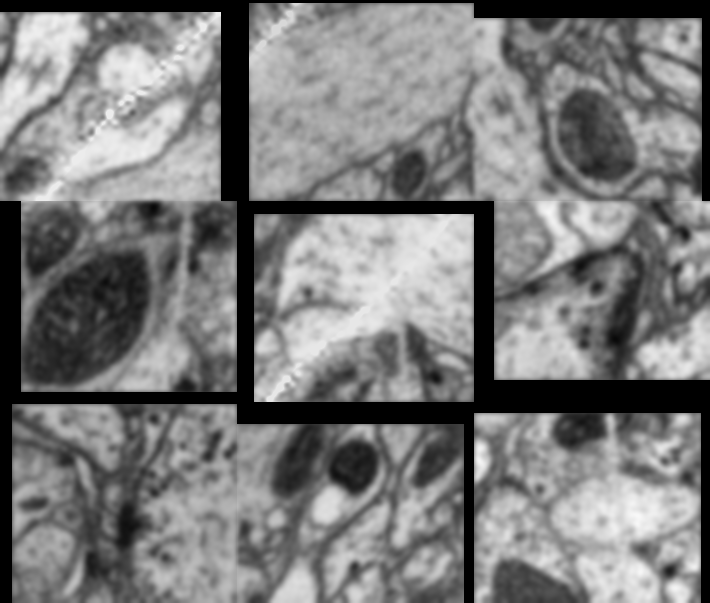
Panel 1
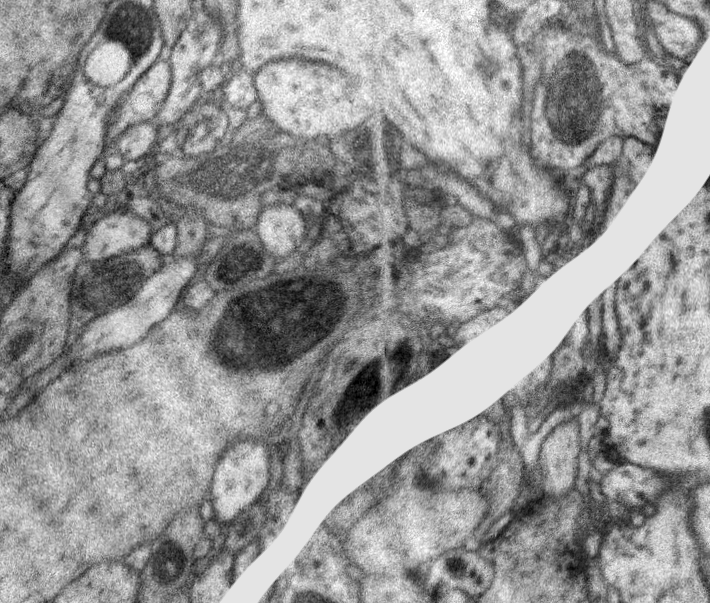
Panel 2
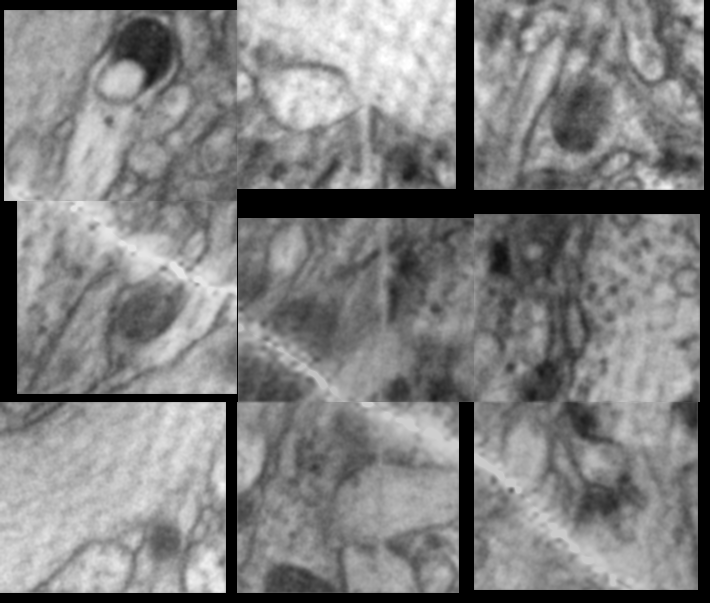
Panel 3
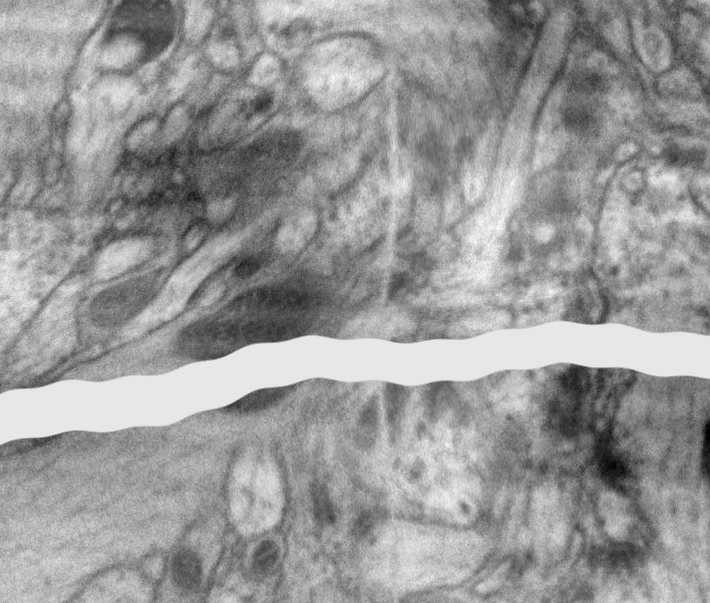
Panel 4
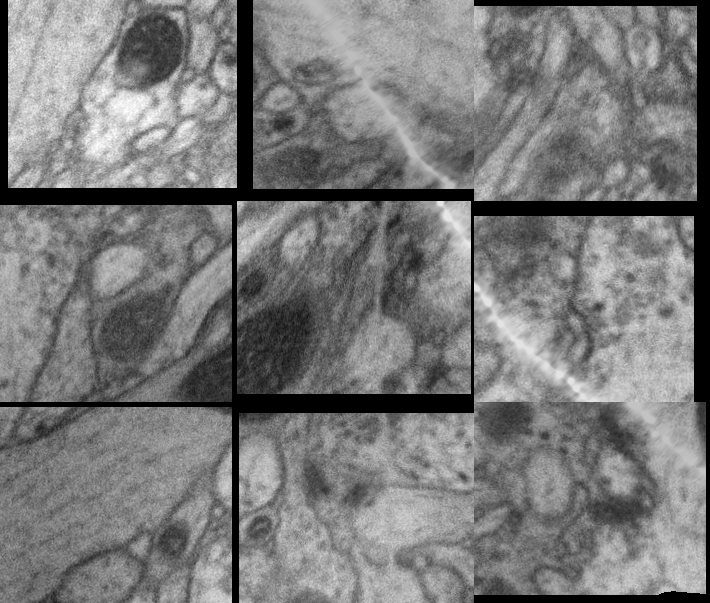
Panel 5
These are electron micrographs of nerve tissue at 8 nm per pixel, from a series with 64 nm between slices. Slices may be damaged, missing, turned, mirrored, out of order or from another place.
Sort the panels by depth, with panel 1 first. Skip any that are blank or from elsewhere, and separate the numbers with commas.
1, 2, 3, 4, 5

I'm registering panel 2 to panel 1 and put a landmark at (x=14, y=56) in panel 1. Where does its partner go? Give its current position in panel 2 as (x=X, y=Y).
(x=10, y=230)

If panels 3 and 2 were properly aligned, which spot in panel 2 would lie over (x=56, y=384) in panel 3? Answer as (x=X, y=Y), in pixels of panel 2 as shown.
(x=15, y=357)

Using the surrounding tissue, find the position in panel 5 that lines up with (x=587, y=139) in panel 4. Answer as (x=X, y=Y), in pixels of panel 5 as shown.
(x=572, y=162)

